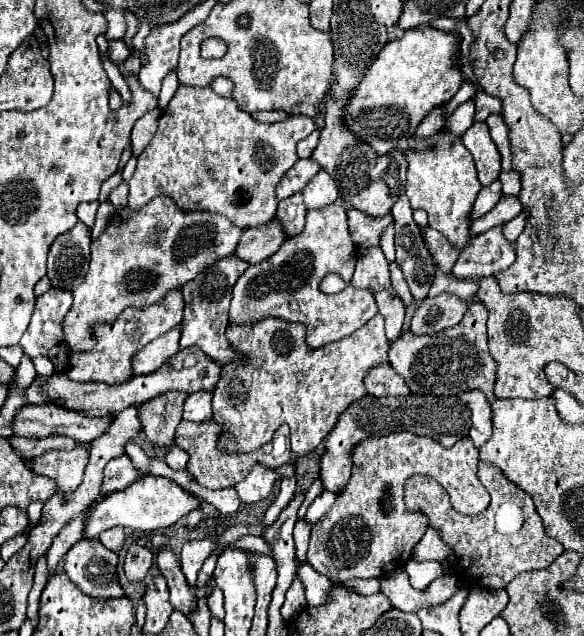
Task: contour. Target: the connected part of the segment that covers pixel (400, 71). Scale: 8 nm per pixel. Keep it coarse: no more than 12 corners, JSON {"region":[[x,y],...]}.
{"region":[[440,17],[388,41],[344,105],[378,155],[462,83]]}

